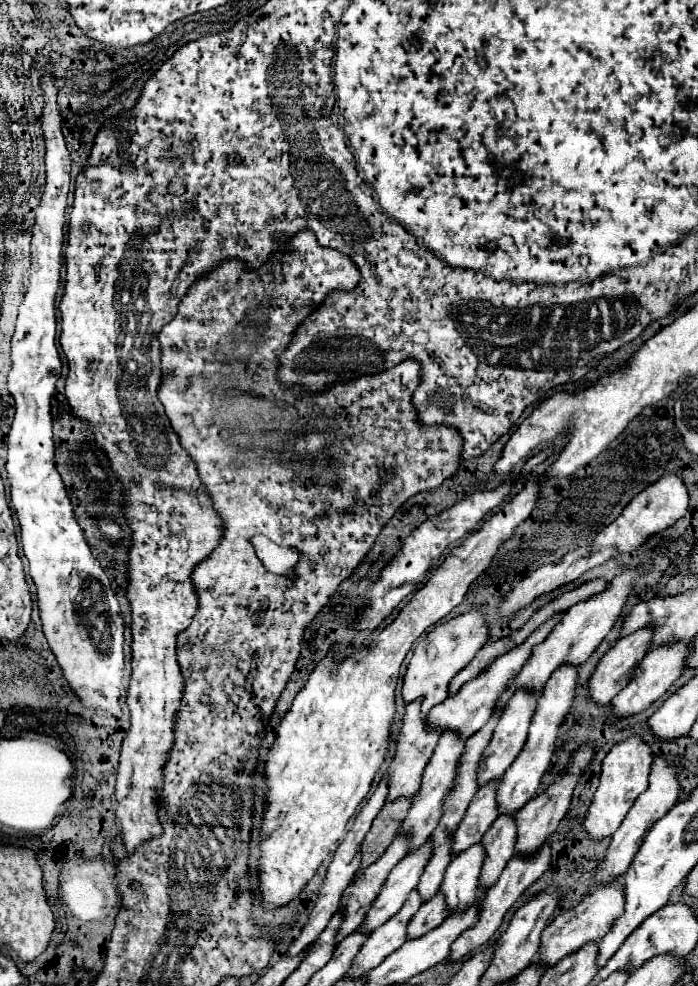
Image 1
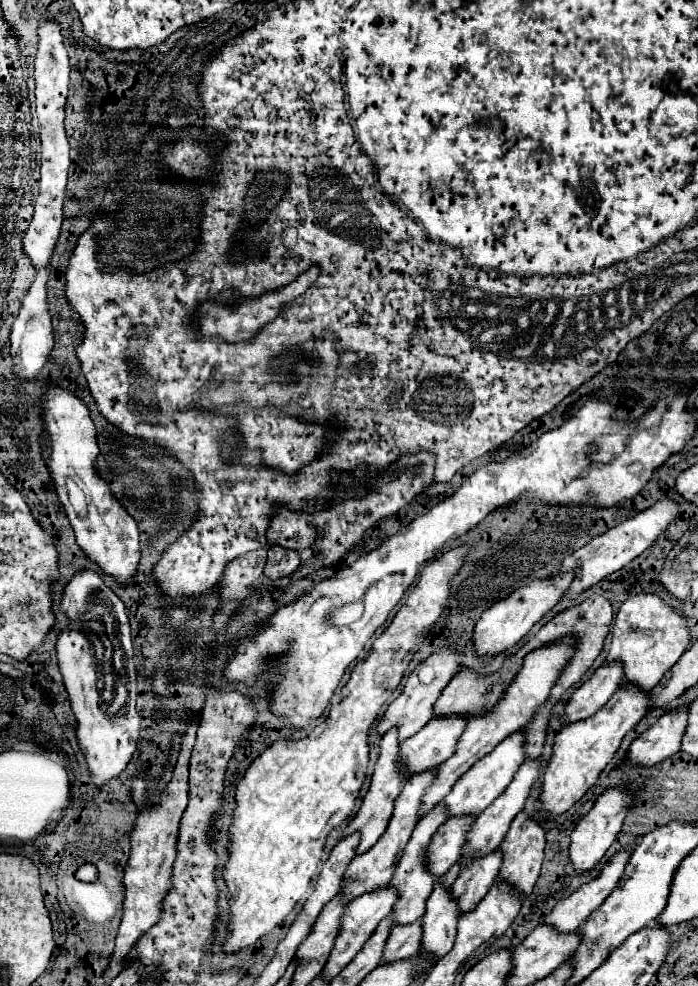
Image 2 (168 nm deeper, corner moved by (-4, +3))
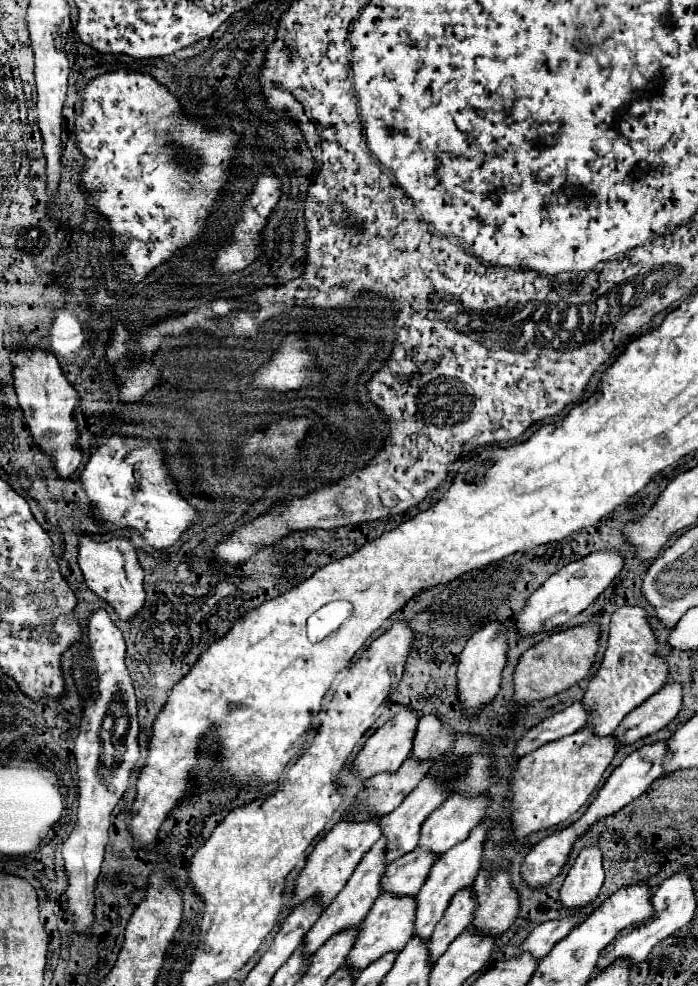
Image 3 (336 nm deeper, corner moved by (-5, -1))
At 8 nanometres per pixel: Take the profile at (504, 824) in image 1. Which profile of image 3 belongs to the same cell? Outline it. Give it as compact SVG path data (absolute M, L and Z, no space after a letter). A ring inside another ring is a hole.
M470 888L456 892L442 920L436 924L428 940L428 952L430 952L432 964L446 952L450 942L468 928L468 924L472 922L472 906L476 906L476 898L472 896Z

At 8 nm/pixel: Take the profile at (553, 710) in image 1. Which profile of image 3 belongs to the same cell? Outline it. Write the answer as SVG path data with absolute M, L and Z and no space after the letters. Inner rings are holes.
M482 822L478 824L470 836L456 844L456 848L450 848L448 852L444 852L442 856L438 856L438 860L432 864L430 868L430 874L426 878L426 882L422 884L420 892L414 896L416 900L416 922L414 922L414 936L420 938L420 940L428 940L428 936L432 934L436 922L442 918L444 910L448 908L452 896L462 890L462 888L468 888L476 874L478 874L478 868L480 868L480 856L482 856L482 850L484 850L484 840L488 836L488 830L490 830L492 822Z

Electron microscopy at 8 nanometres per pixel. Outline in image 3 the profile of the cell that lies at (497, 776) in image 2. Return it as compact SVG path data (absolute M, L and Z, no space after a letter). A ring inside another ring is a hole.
M480 794L474 798L452 796L436 808L420 828L420 848L428 848L432 854L444 854L458 842L462 842L470 830L482 820L490 798Z

